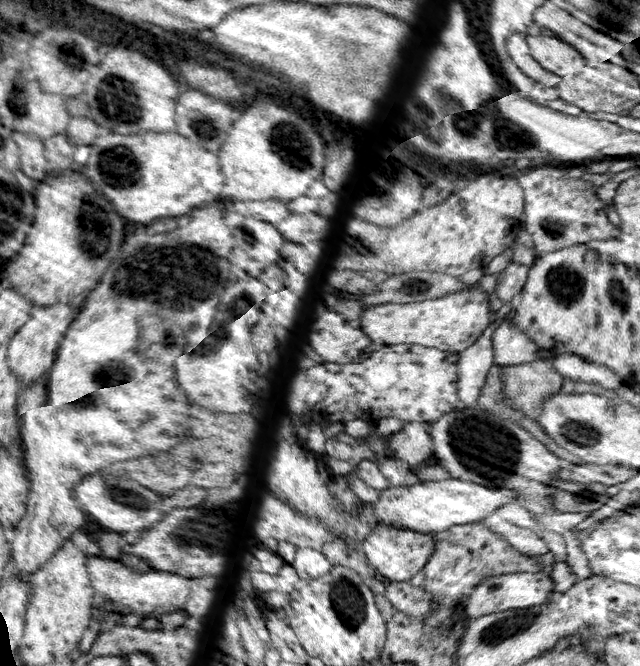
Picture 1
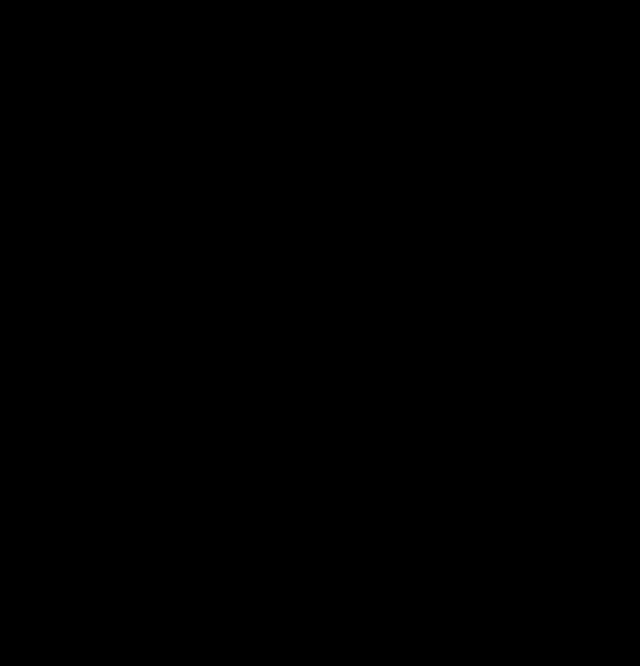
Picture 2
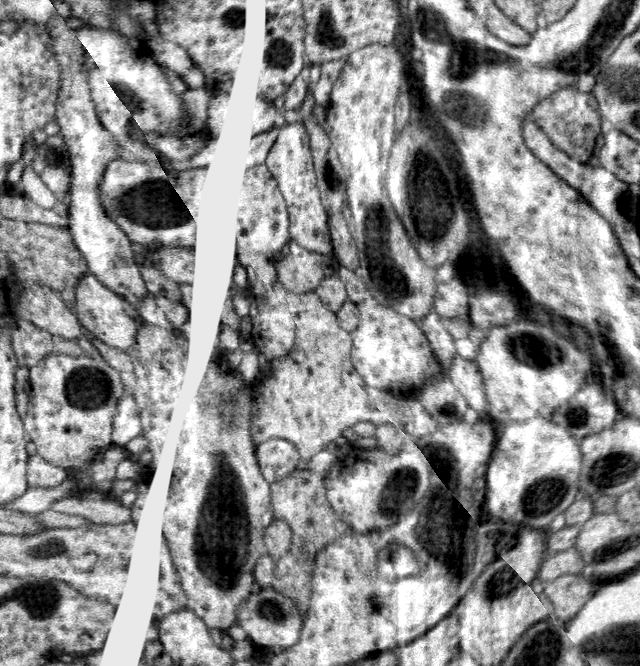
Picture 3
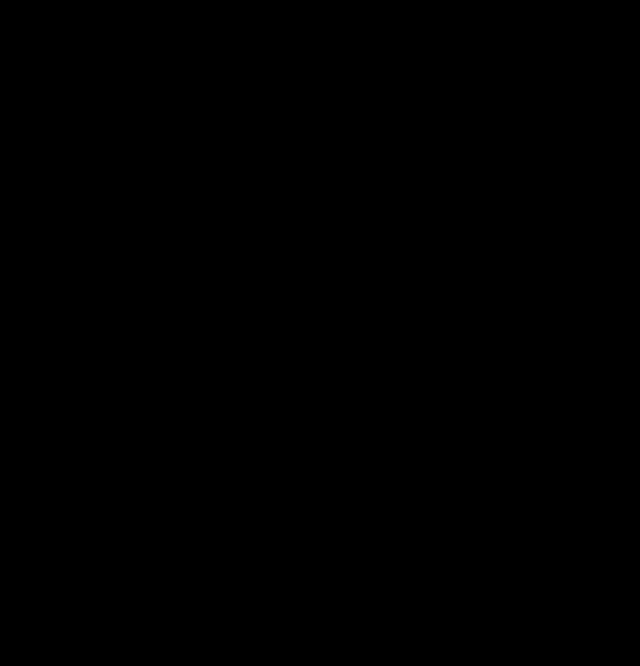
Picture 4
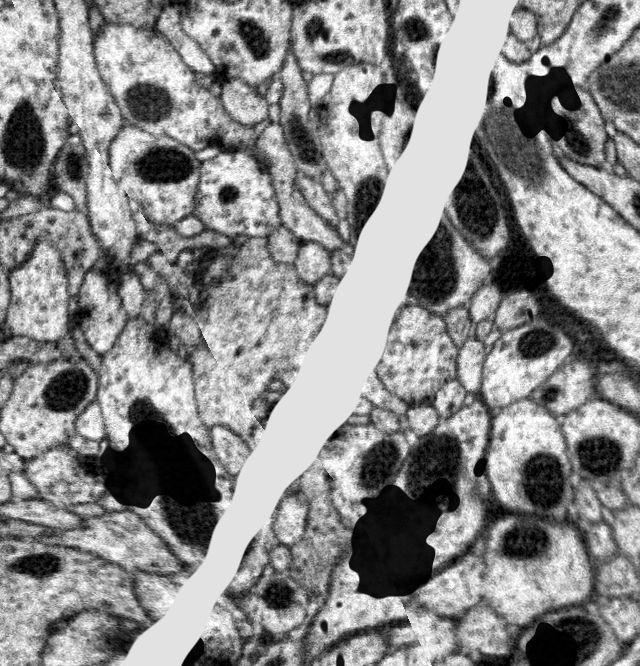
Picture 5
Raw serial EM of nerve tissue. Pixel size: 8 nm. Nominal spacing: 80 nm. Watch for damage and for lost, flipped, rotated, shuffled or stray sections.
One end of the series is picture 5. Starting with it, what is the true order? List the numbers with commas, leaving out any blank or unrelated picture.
5, 3, 1

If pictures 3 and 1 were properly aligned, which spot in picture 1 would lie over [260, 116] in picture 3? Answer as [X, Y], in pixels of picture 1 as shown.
[510, 335]

